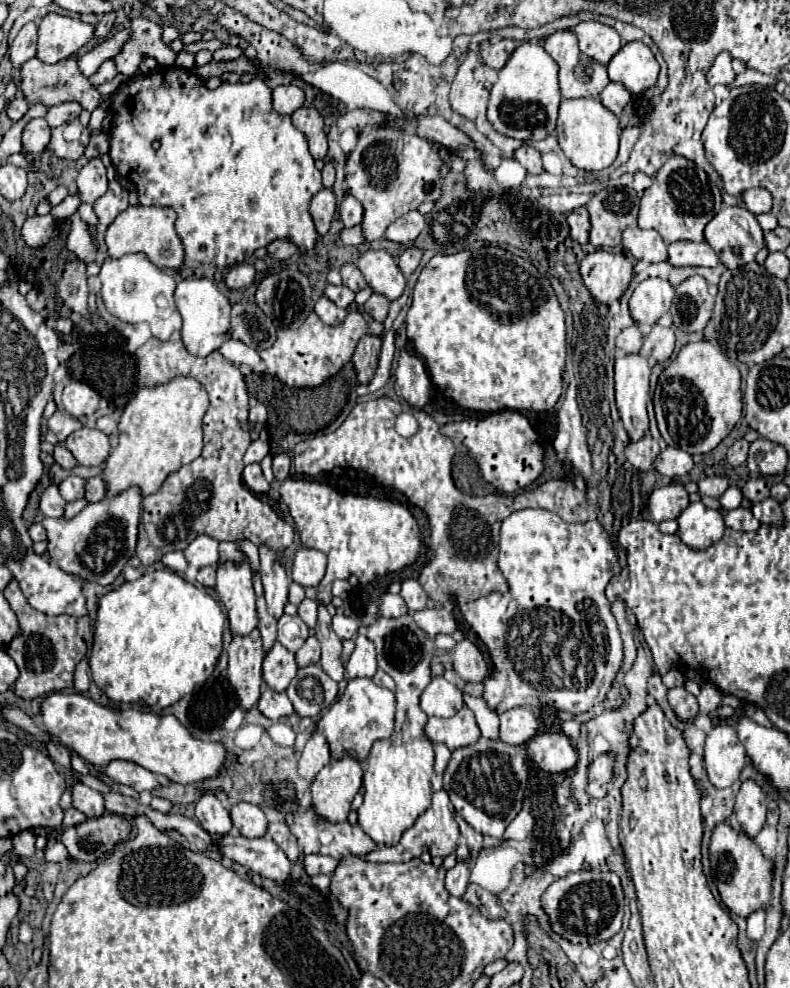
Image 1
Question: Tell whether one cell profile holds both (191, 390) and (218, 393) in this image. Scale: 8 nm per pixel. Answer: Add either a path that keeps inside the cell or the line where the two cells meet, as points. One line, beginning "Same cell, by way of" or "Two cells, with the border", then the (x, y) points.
Two cells, with the border (139, 387), (166, 383), (169, 379), (179, 375), (197, 379), (207, 390), (210, 399), (209, 409), (207, 409), (202, 420), (203, 447)

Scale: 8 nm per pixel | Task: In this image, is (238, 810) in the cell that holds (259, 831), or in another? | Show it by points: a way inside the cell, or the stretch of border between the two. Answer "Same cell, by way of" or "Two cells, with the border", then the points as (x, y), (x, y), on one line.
Same cell, by way of (244, 821)

